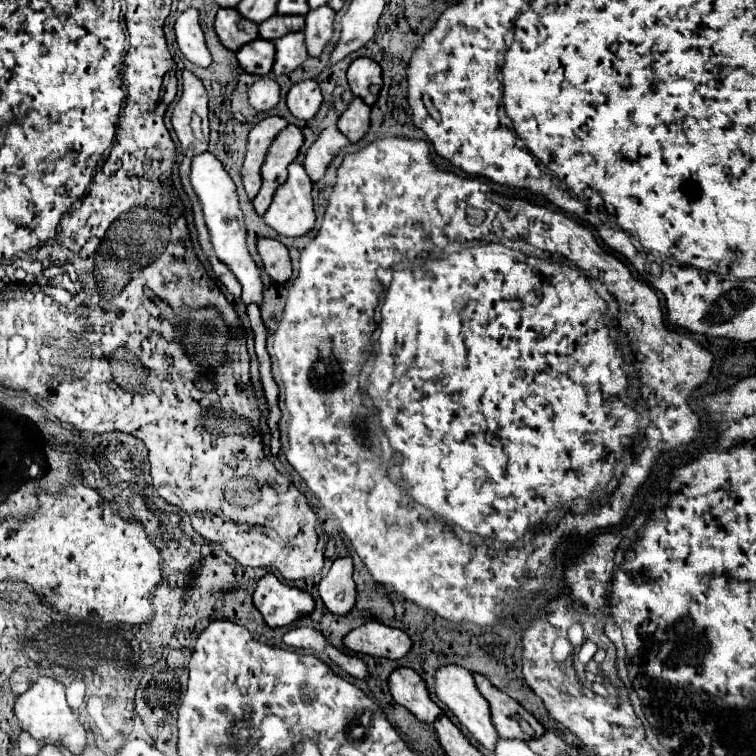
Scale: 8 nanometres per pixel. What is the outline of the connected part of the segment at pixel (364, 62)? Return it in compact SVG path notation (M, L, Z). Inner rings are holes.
M356 58L348 68L348 84L354 96L372 106L380 94L382 70L372 58Z

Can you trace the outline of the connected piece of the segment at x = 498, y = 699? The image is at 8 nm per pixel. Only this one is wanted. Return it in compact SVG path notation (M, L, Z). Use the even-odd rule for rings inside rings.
M474 674L476 688L480 694L488 700L490 710L492 710L492 722L500 734L500 738L508 740L532 740L544 736L544 726L528 712L524 710L516 700L498 688L494 688L482 674ZM526 722L526 726L522 726Z

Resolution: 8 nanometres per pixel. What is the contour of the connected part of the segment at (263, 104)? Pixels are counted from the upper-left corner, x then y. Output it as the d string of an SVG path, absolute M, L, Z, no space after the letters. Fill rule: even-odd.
M264 76L256 84L252 84L248 96L250 96L250 104L252 104L254 110L266 112L266 110L272 110L278 104L280 86L278 86L278 82L274 78Z

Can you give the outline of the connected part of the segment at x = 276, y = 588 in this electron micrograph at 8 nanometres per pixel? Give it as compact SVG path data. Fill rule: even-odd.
M266 574L258 580L254 590L254 606L270 628L280 628L310 614L314 600L308 592L282 584L274 574Z

